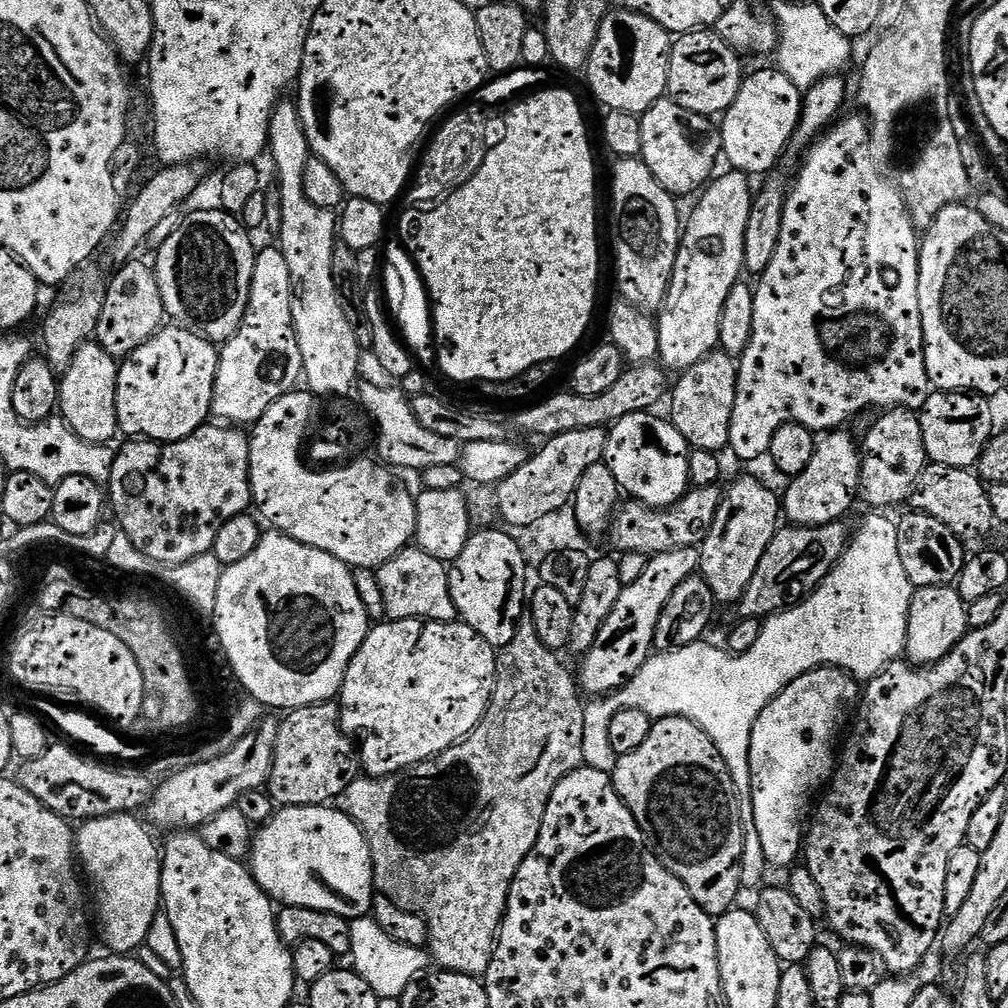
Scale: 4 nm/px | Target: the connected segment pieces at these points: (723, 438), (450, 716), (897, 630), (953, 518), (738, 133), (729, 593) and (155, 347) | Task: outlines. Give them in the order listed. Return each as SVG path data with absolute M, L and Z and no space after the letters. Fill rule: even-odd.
M709 354L703 360L699 360L694 366L690 366L685 372L675 377L676 385L671 385L670 400L672 398L671 427L675 428L677 437L686 443L692 444L695 450L706 450L717 454L723 453L728 445L729 422L732 419L734 398L736 397L736 370L737 365L733 357L728 354Z
M393 620L391 622L383 622L371 629L368 636L362 642L362 646L354 654L354 658L350 662L350 666L344 675L344 686L338 693L338 703L340 706L340 726L345 733L353 734L357 732L360 735L361 744L358 744L358 760L364 763L364 768L369 777L378 776L395 776L397 772L402 772L406 768L412 768L415 764L421 764L423 760L430 759L431 756L444 752L447 748L453 748L466 737L466 730L472 726L474 718L480 712L480 706L485 702L492 700L492 691L496 688L496 658L497 649L490 646L490 642L486 642L484 638L479 636L477 632L470 632L469 624L463 622L453 622L451 624L438 624L422 620ZM462 702L470 702L468 704L468 712L462 714Z
M884 514L872 515L876 516L868 516L861 522L860 529L849 539L840 561L834 565L828 577L811 589L799 602L767 617L763 621L758 640L745 652L729 655L723 647L715 648L712 644L704 644L705 642L697 642L673 652L656 652L649 656L634 674L634 678L620 691L603 697L599 702L592 702L592 705L589 703L584 709L582 734L584 764L594 770L611 773L614 757L610 750L608 727L614 714L622 710L627 708L640 710L652 717L653 721L665 720L668 716L681 716L693 720L712 739L714 746L720 751L720 757L730 770L730 778L736 787L738 814L742 818L742 834L746 838L751 837L756 827L748 761L749 739L753 722L769 701L794 678L816 668L838 668L857 681L867 682L879 676L889 665L905 655L908 611L914 589L910 580L906 578L902 560L898 558L897 521L887 520L884 517L887 515Z
M929 463L918 478L916 490L910 497L911 503L928 516L938 518L955 536L965 544L972 546L975 540L988 536L992 532L994 517L988 488L975 471L967 468L951 468L945 464Z
M782 71L756 72L753 76L743 77L738 94L734 102L723 113L724 125L718 128L718 144L722 149L722 156L728 159L727 167L736 172L749 174L763 174L777 163L788 143L788 139L795 132L801 114L801 89L790 82L790 78ZM760 112L780 112L774 114L774 120L766 118L760 122Z
M744 476L734 481L728 492L726 488L708 535L699 545L699 575L703 576L721 605L735 605L744 595L758 562L762 560L762 554L766 552L766 546L778 531L779 520L782 520L781 497L777 493L775 496L762 481Z
M164 326L156 335L152 336L142 346L138 346L138 350L131 352L129 356L123 357L122 363L119 365L116 374L116 422L121 433L126 434L128 438L143 438L145 441L151 442L171 442L174 440L187 441L199 428L205 427L207 416L212 412L212 401L216 388L216 372L220 368L220 357L217 349L214 347L213 341L203 337L198 332L192 331L190 328L182 328L179 326Z

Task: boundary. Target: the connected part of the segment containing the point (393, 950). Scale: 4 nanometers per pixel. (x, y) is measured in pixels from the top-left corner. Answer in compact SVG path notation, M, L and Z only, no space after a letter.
M371 918L353 920L350 925L352 927L351 967L368 983L370 990L374 990L374 994L385 1001L395 1001L399 998L406 990L406 986L410 986L410 982L417 979L425 971L423 968L430 964L427 951L390 938L390 934L386 934Z

